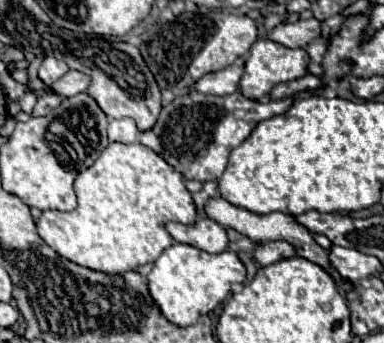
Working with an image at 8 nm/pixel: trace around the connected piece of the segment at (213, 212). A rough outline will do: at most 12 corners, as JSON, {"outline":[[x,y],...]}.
{"outline":[[222,197],[206,215],[256,243],[284,239],[352,291],[332,267],[330,251],[286,213],[256,215]]}

